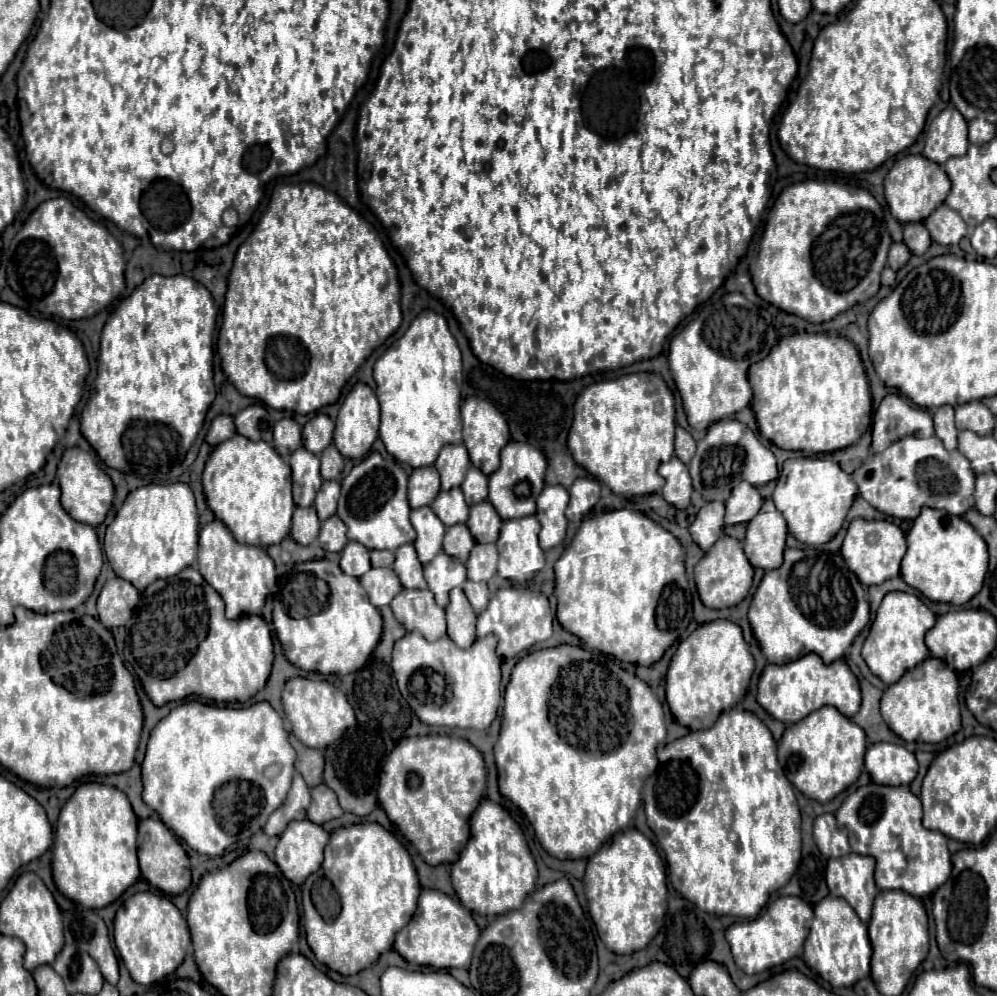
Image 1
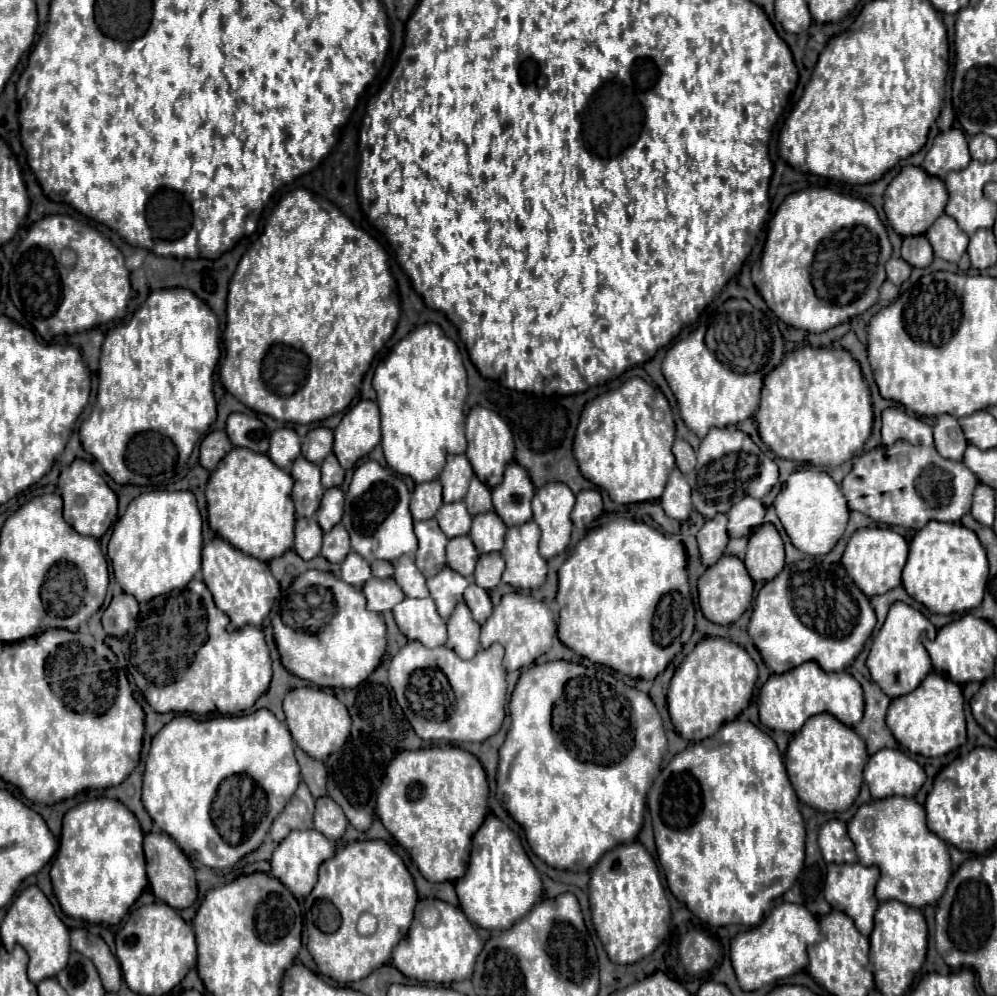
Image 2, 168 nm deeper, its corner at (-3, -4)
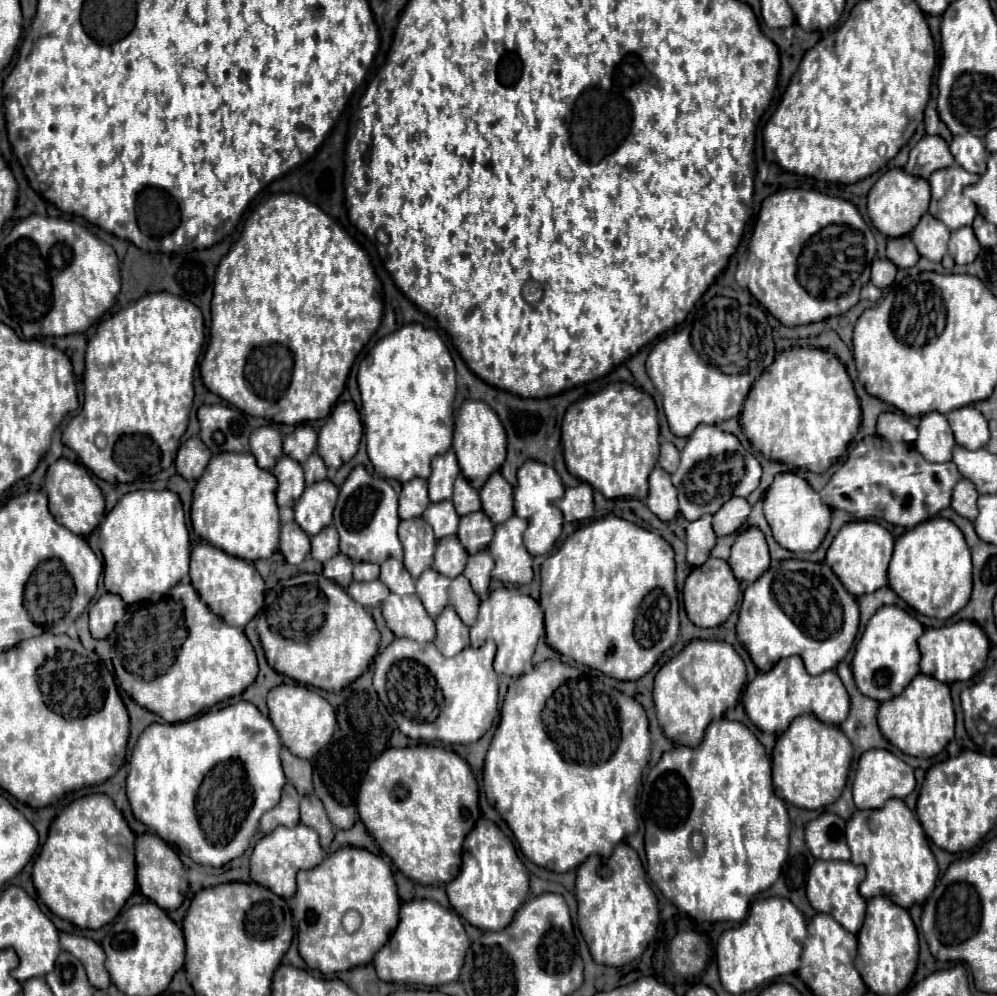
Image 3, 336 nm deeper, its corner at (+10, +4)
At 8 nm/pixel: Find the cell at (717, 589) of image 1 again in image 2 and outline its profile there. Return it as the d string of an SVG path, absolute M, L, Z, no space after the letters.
M724 554L714 566L706 568L706 572L698 580L700 608L702 608L704 616L710 622L730 624L730 622L738 620L744 614L744 610L750 606L750 602L752 602L752 590L754 590L754 582L752 582L752 578L750 578L744 562L738 556Z

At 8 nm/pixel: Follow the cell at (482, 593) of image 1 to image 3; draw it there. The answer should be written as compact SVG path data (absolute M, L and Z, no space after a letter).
M457 576L457 578L451 580L449 602L457 610L459 618L467 626L475 624L477 608L479 608L479 598L477 598L477 594L473 594L473 588L469 586L469 580L465 576Z

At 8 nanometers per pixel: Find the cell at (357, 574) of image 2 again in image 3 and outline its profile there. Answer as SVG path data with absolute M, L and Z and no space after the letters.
M337 554L323 564L323 576L337 582L341 588L347 588L353 580L353 562L345 554Z

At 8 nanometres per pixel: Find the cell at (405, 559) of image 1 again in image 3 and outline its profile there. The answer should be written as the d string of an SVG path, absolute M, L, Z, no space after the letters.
M389 558L381 564L381 582L385 582L385 586L389 586L389 590L393 594L405 596L405 594L415 594L415 580L411 578L411 574L405 570L401 560Z

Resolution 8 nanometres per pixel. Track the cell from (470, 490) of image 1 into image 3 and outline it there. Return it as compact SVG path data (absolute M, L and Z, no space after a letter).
M457 476L457 482L455 482L455 490L453 490L453 498L451 500L453 500L455 510L457 510L459 516L465 516L465 514L471 514L471 512L481 510L479 492L463 476Z

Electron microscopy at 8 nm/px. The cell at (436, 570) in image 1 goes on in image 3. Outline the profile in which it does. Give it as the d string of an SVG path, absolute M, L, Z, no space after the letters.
M433 568L425 570L417 578L417 596L421 598L425 610L431 618L437 618L437 614L441 614L441 610L447 606L449 584L451 584L451 580Z

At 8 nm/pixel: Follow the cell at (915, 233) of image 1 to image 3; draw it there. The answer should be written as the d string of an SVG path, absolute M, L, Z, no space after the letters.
M909 236L893 238L887 242L887 258L897 266L897 268L911 268L917 264L919 254L917 248L913 246Z

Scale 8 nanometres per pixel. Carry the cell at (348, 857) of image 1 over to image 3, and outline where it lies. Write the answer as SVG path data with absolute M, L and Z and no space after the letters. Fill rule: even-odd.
M345 846L329 854L323 864L311 870L301 870L297 874L295 902L297 922L305 918L305 910L317 910L317 926L301 926L301 930L297 930L297 938L301 958L311 970L319 970L323 974L369 964L377 950L389 940L389 934L397 928L399 896L391 866L381 856L361 848ZM347 910L357 910L363 920L361 928L353 934L347 934L341 926L341 918Z

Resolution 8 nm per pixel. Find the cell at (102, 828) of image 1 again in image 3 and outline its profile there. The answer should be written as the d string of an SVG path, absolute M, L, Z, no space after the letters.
M91 794L71 802L51 824L49 836L33 864L33 884L43 904L59 918L69 920L77 928L99 930L109 924L127 898L135 892L135 834L127 826L123 814L115 808L113 800L105 794Z

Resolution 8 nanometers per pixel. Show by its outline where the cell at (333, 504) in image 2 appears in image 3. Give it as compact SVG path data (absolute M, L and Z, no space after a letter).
M315 482L305 488L305 494L297 500L295 506L295 522L305 530L305 534L319 534L333 520L333 510L337 504L339 488L331 482Z

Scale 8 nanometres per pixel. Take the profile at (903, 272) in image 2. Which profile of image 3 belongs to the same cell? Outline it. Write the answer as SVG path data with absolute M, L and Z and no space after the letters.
M875 260L871 266L871 282L881 290L893 284L895 274L897 274L897 268L889 260Z

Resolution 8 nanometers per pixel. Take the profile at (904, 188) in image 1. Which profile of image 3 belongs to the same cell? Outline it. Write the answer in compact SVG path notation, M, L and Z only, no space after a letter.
M893 168L885 172L871 188L867 196L867 214L873 222L873 226L887 238L899 238L907 236L913 226L921 220L921 216L929 208L929 198L931 198L931 186L925 178L915 178L907 174L905 170Z

